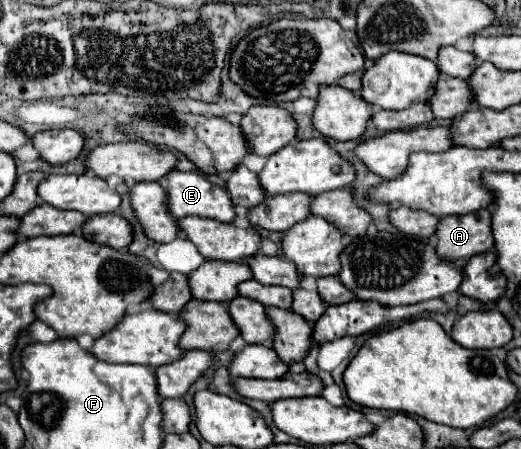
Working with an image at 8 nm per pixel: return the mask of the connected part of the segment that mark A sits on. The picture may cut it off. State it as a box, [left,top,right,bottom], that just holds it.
[436,210,494,260]

